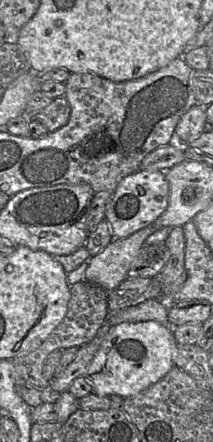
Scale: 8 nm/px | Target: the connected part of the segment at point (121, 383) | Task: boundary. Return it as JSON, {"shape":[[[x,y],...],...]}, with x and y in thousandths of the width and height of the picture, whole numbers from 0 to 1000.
{"shape":[[[732,726],[577,729],[531,738],[399,846],[437,889],[460,896],[545,891],[592,900],[751,860],[822,828],[808,803],[831,774],[808,742]]]}

